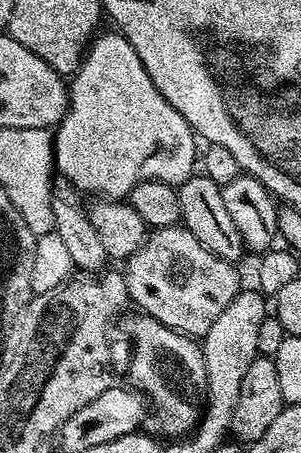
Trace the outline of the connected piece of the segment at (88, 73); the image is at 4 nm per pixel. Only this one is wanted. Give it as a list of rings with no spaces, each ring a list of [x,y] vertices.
[[[105,32],[99,33],[94,41],[90,43],[82,59],[82,63],[78,66],[78,70],[69,79],[68,89],[70,91],[70,106],[66,109],[66,114],[53,131],[54,165],[57,173],[61,175],[61,177],[63,174],[76,189],[83,190],[86,194],[94,194],[90,196],[101,196],[106,200],[126,200],[129,199],[130,193],[132,193],[141,182],[160,180],[164,184],[177,188],[181,186],[182,183],[187,182],[189,178],[196,173],[194,161],[196,161],[196,163],[199,161],[200,146],[196,141],[194,129],[188,124],[188,120],[184,120],[184,116],[180,116],[180,112],[176,112],[176,108],[172,108],[172,104],[168,104],[168,100],[164,100],[164,96],[160,96],[156,84],[152,84],[152,76],[148,76],[148,72],[140,60],[140,56],[136,56],[132,44],[123,34],[117,32],[111,32],[111,34],[105,34]]]

